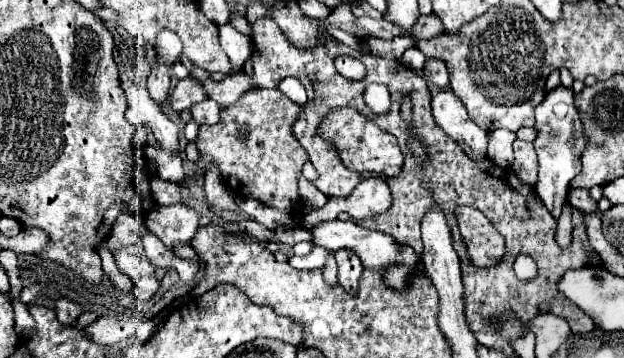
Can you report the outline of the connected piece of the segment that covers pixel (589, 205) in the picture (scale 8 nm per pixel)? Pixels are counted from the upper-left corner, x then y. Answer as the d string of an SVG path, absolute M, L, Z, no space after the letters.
M572 188L568 192L568 202L580 210L584 210L586 214L598 214L602 216L602 212L598 210L598 202L590 196L590 192L586 188Z

